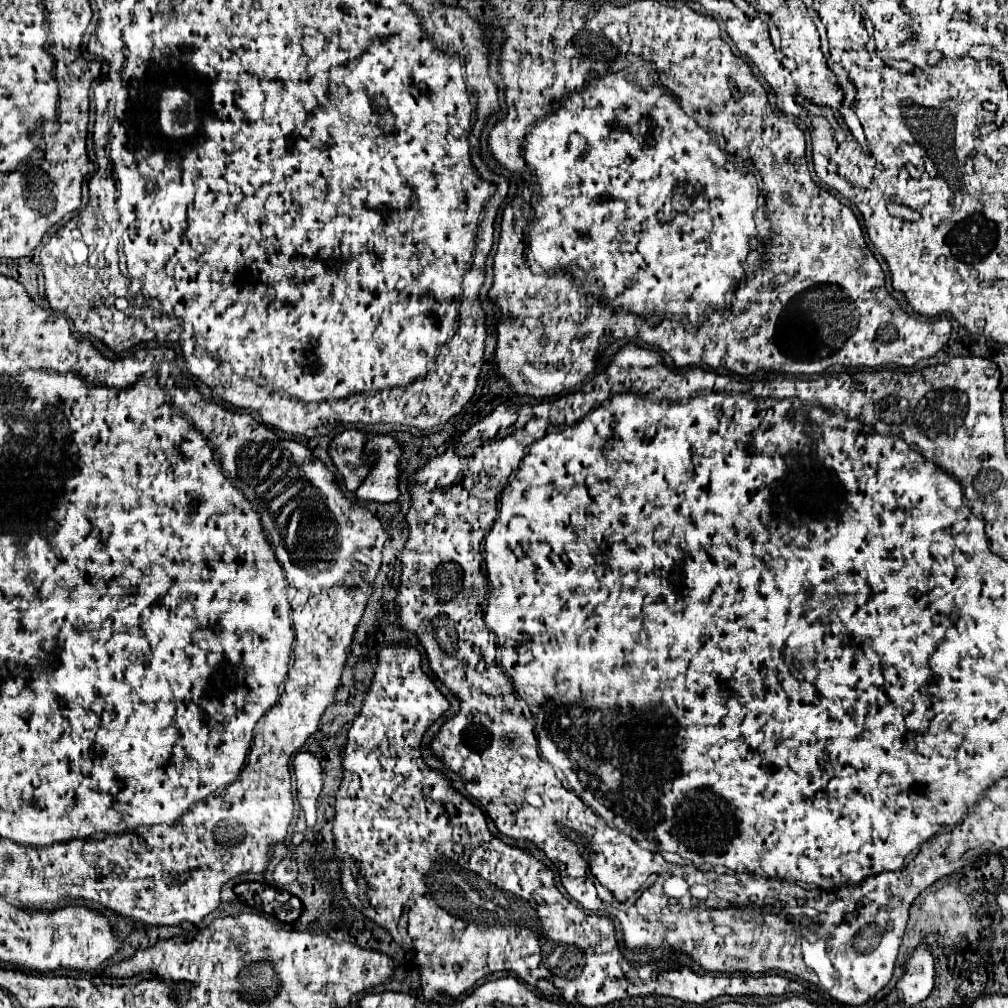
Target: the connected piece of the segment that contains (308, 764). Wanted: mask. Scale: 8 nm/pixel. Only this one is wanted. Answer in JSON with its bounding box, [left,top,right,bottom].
[294,752,322,826]

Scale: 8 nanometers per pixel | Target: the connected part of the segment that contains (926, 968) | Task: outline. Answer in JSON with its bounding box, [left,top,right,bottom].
[890,944,934,1006]

